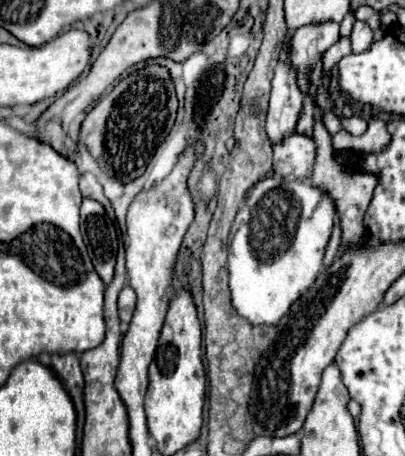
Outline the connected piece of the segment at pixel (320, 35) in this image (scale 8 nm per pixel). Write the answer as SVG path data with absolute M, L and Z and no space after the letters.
M322 21L316 25L304 25L294 31L292 35L292 65L298 69L298 85L302 91L308 91L310 87L310 73L304 73L306 69L312 71L320 55L338 41L338 23L334 21Z

